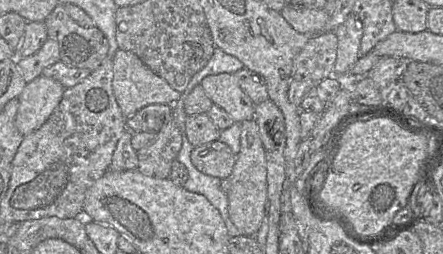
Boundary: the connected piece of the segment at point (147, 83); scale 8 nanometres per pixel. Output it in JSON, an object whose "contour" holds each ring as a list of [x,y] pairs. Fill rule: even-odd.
{"contour":[[[118,49],[112,60],[113,92],[126,119],[145,106],[151,104],[174,105],[180,98],[181,93],[175,91],[163,78],[150,70],[135,53]]]}

